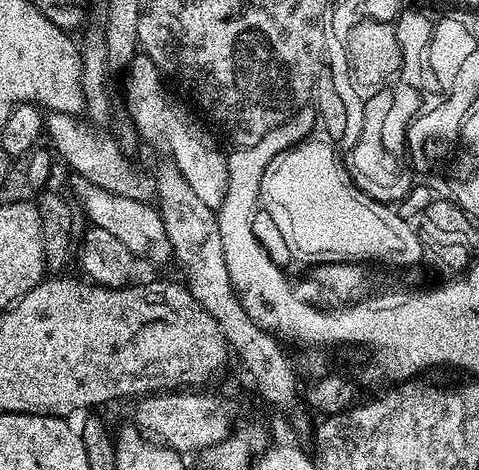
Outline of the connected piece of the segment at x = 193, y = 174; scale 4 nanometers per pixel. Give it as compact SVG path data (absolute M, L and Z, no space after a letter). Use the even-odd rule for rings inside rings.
M136 56L129 67L131 83L127 86L127 110L131 113L130 121L137 131L138 137L155 146L163 145L166 156L181 173L190 187L205 204L218 208L226 198L229 172L227 171L228 155L223 154L219 142L186 110L175 103L173 95L167 91L168 83L164 75L146 56Z

